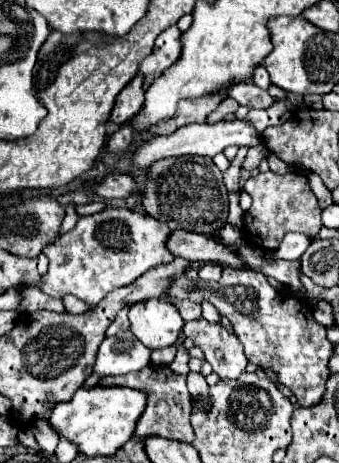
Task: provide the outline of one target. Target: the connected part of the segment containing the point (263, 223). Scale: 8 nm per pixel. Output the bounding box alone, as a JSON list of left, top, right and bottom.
[244,172,322,252]

